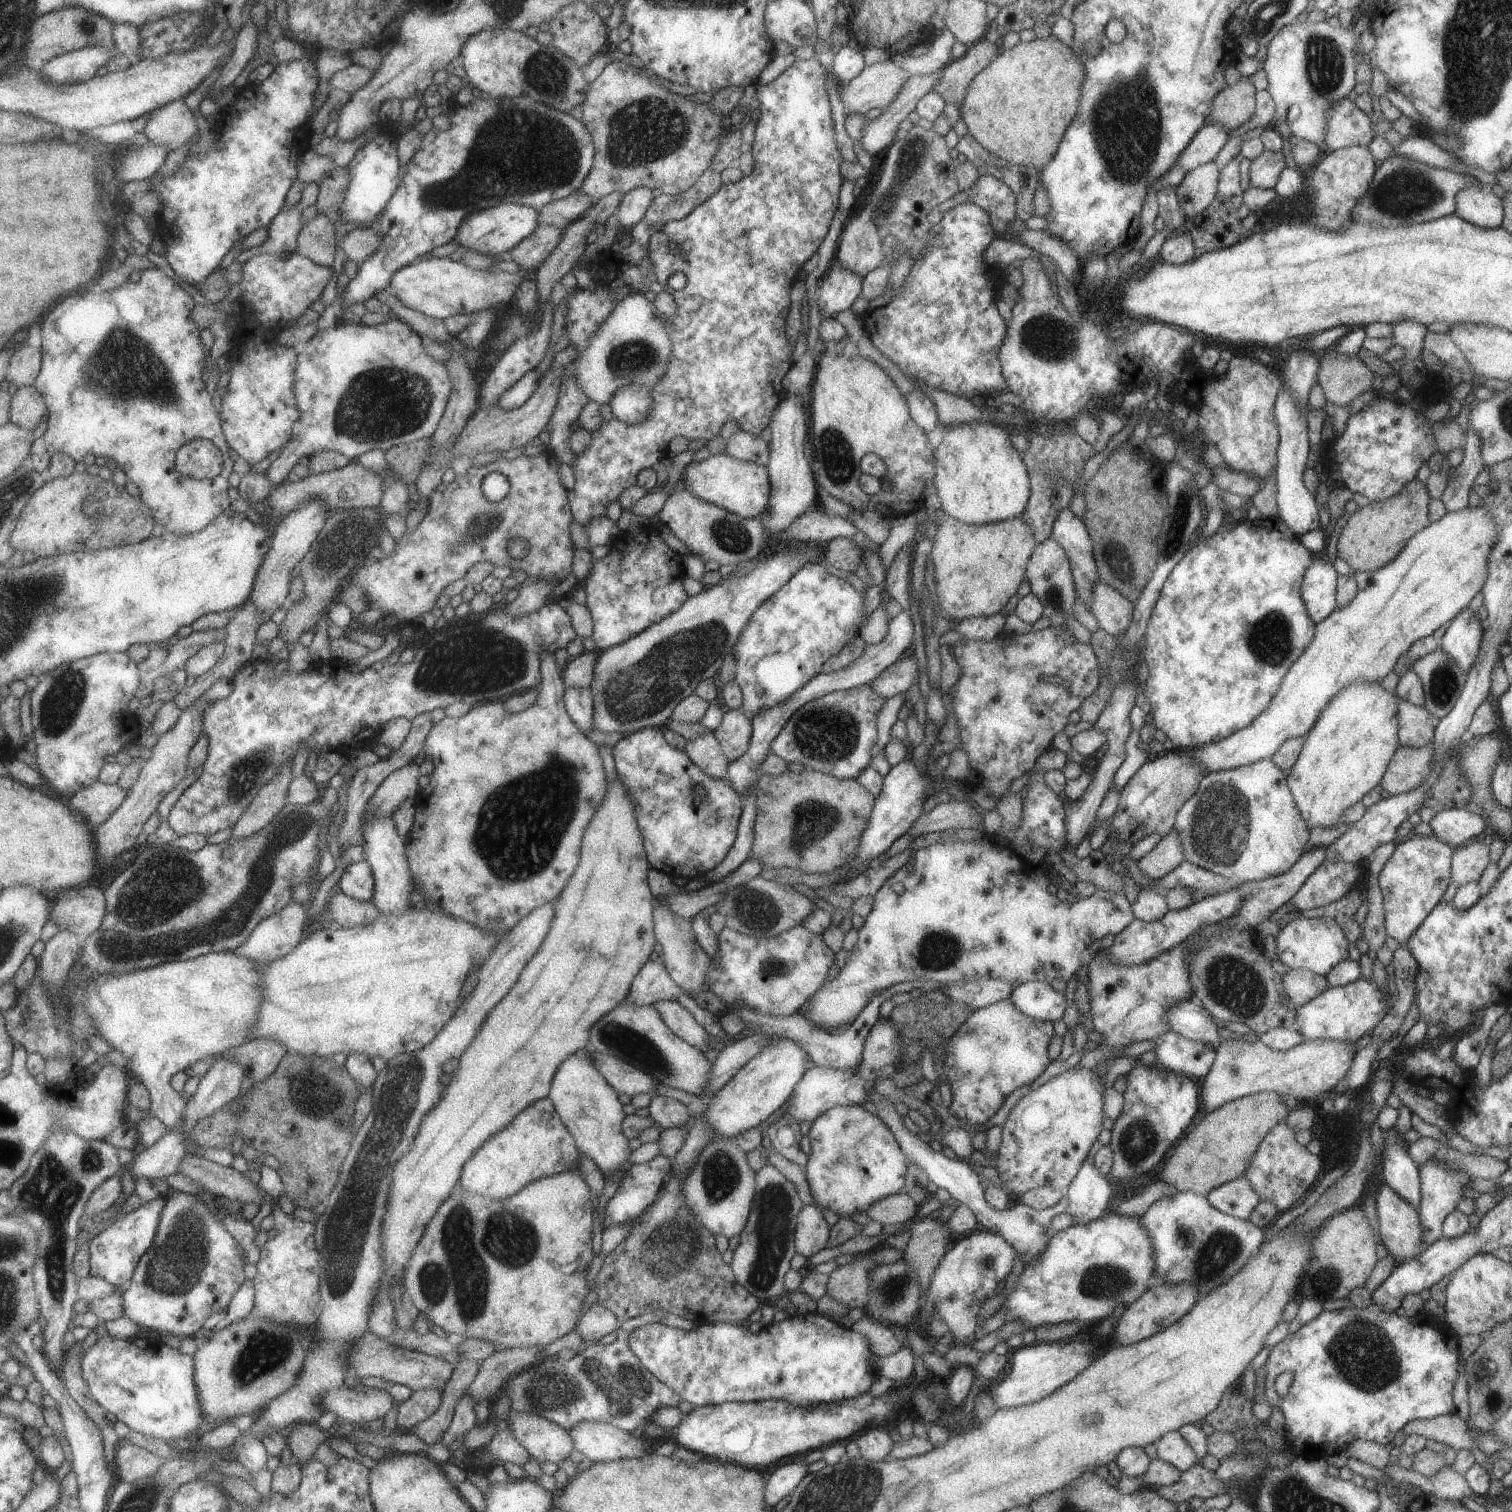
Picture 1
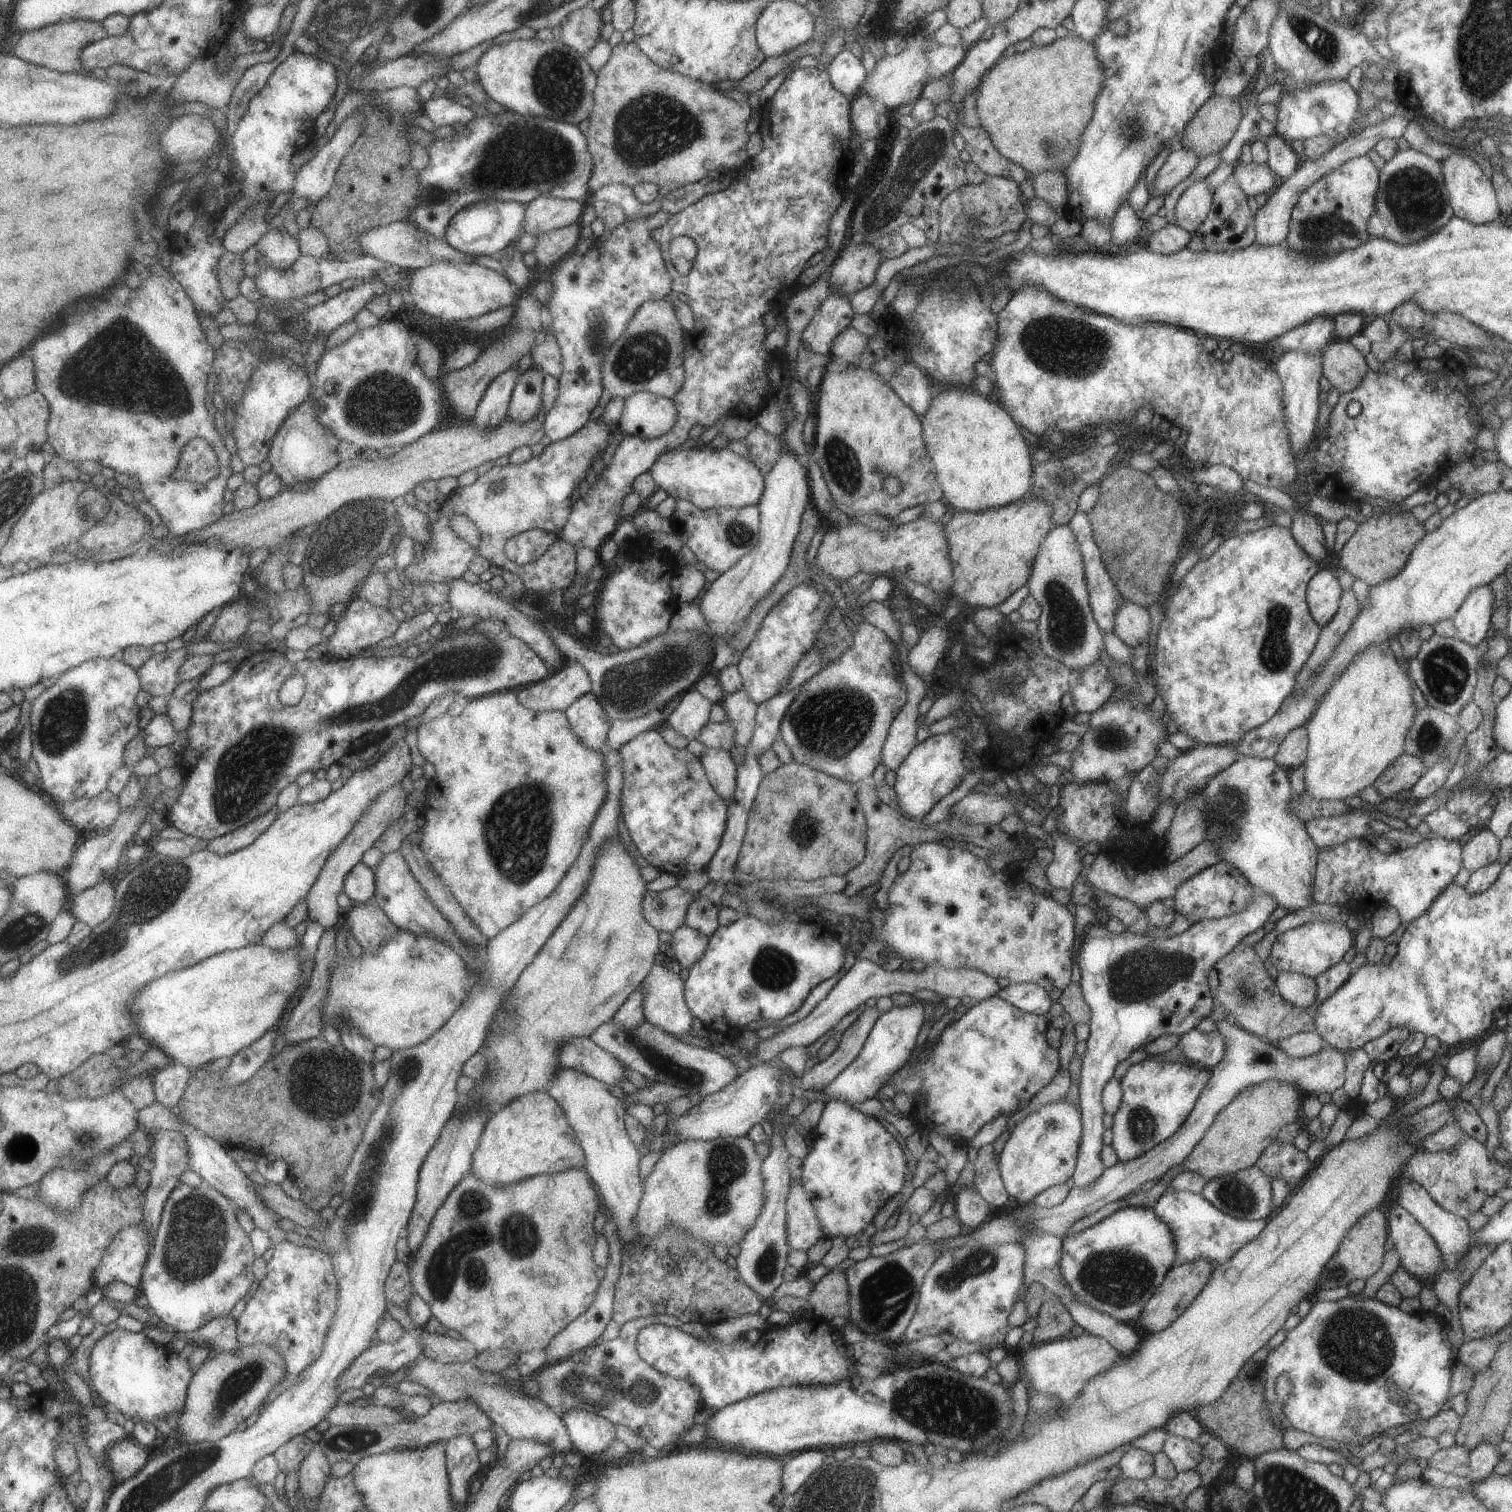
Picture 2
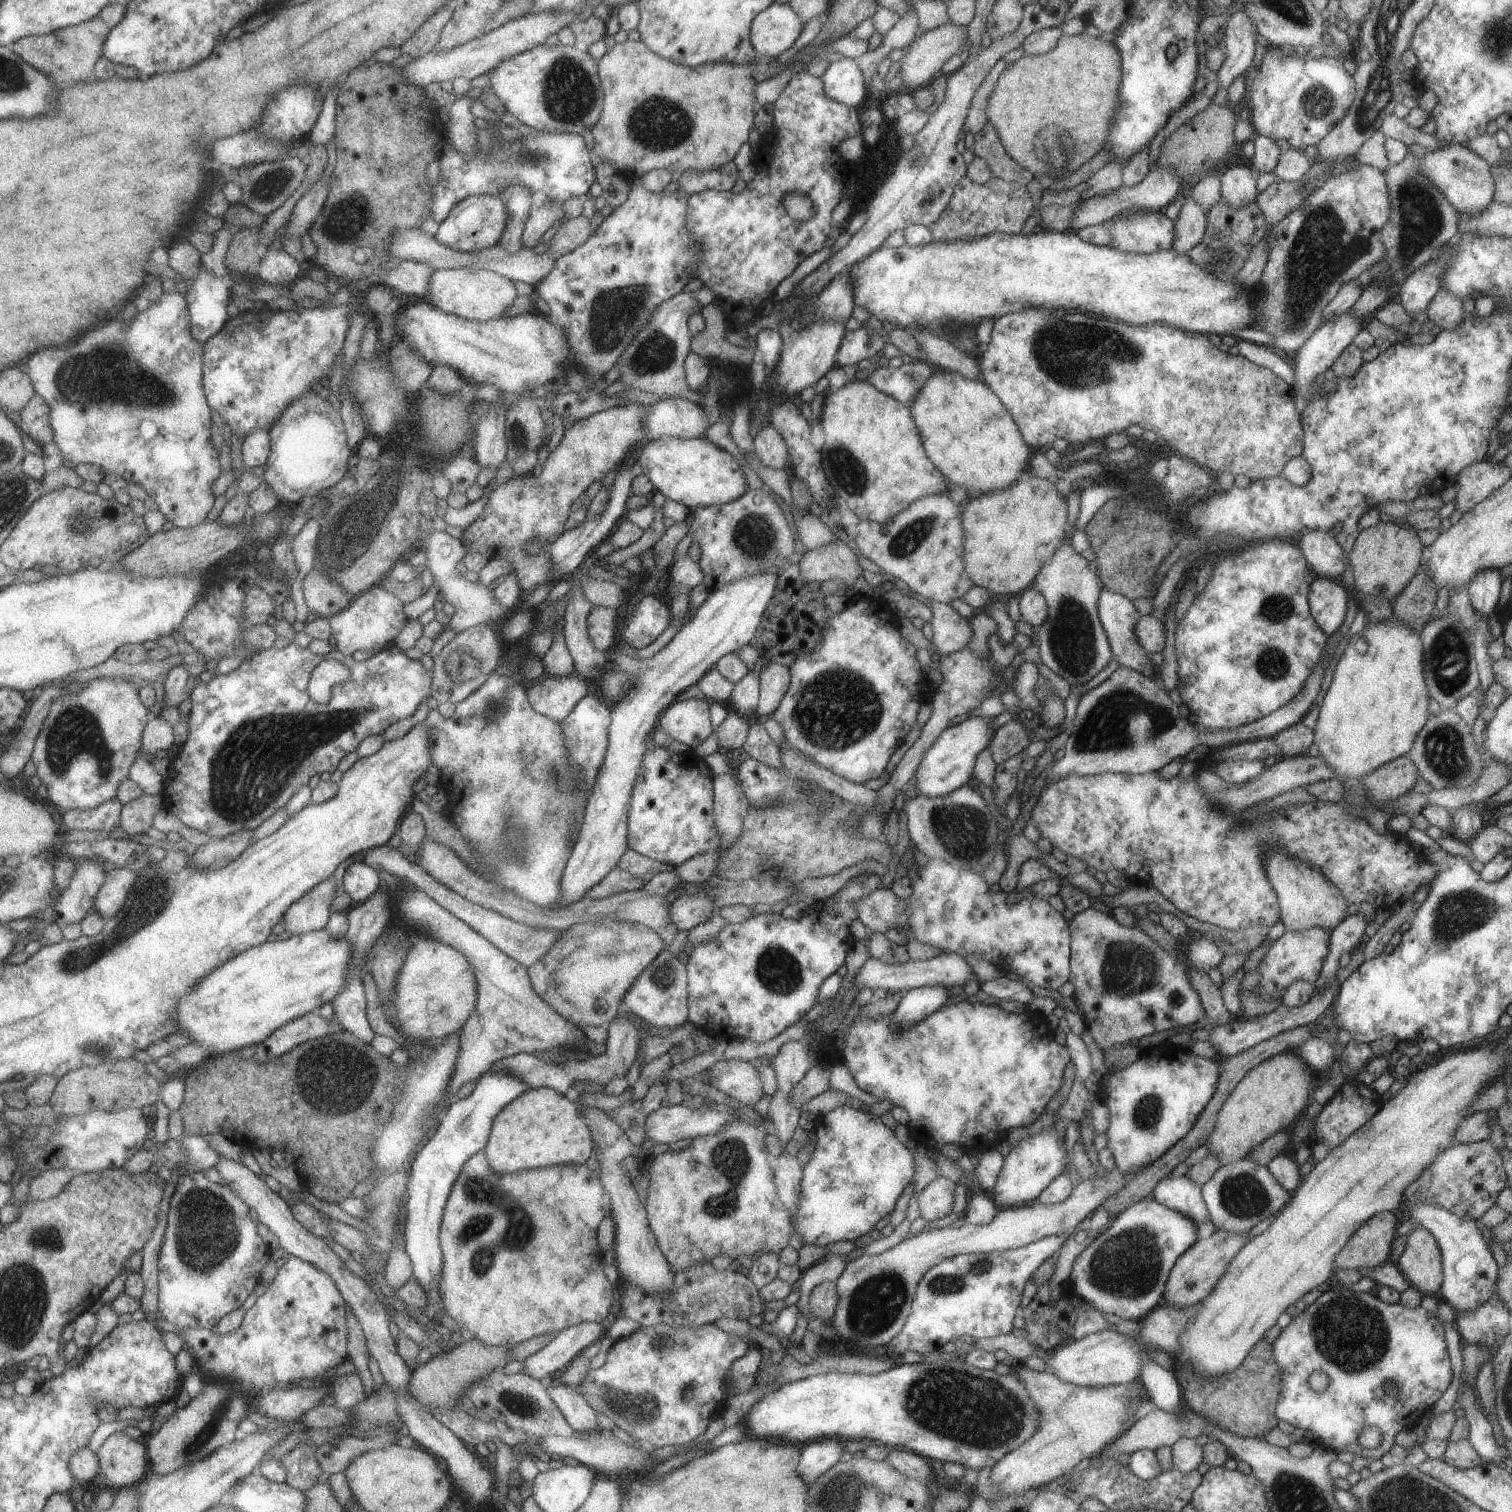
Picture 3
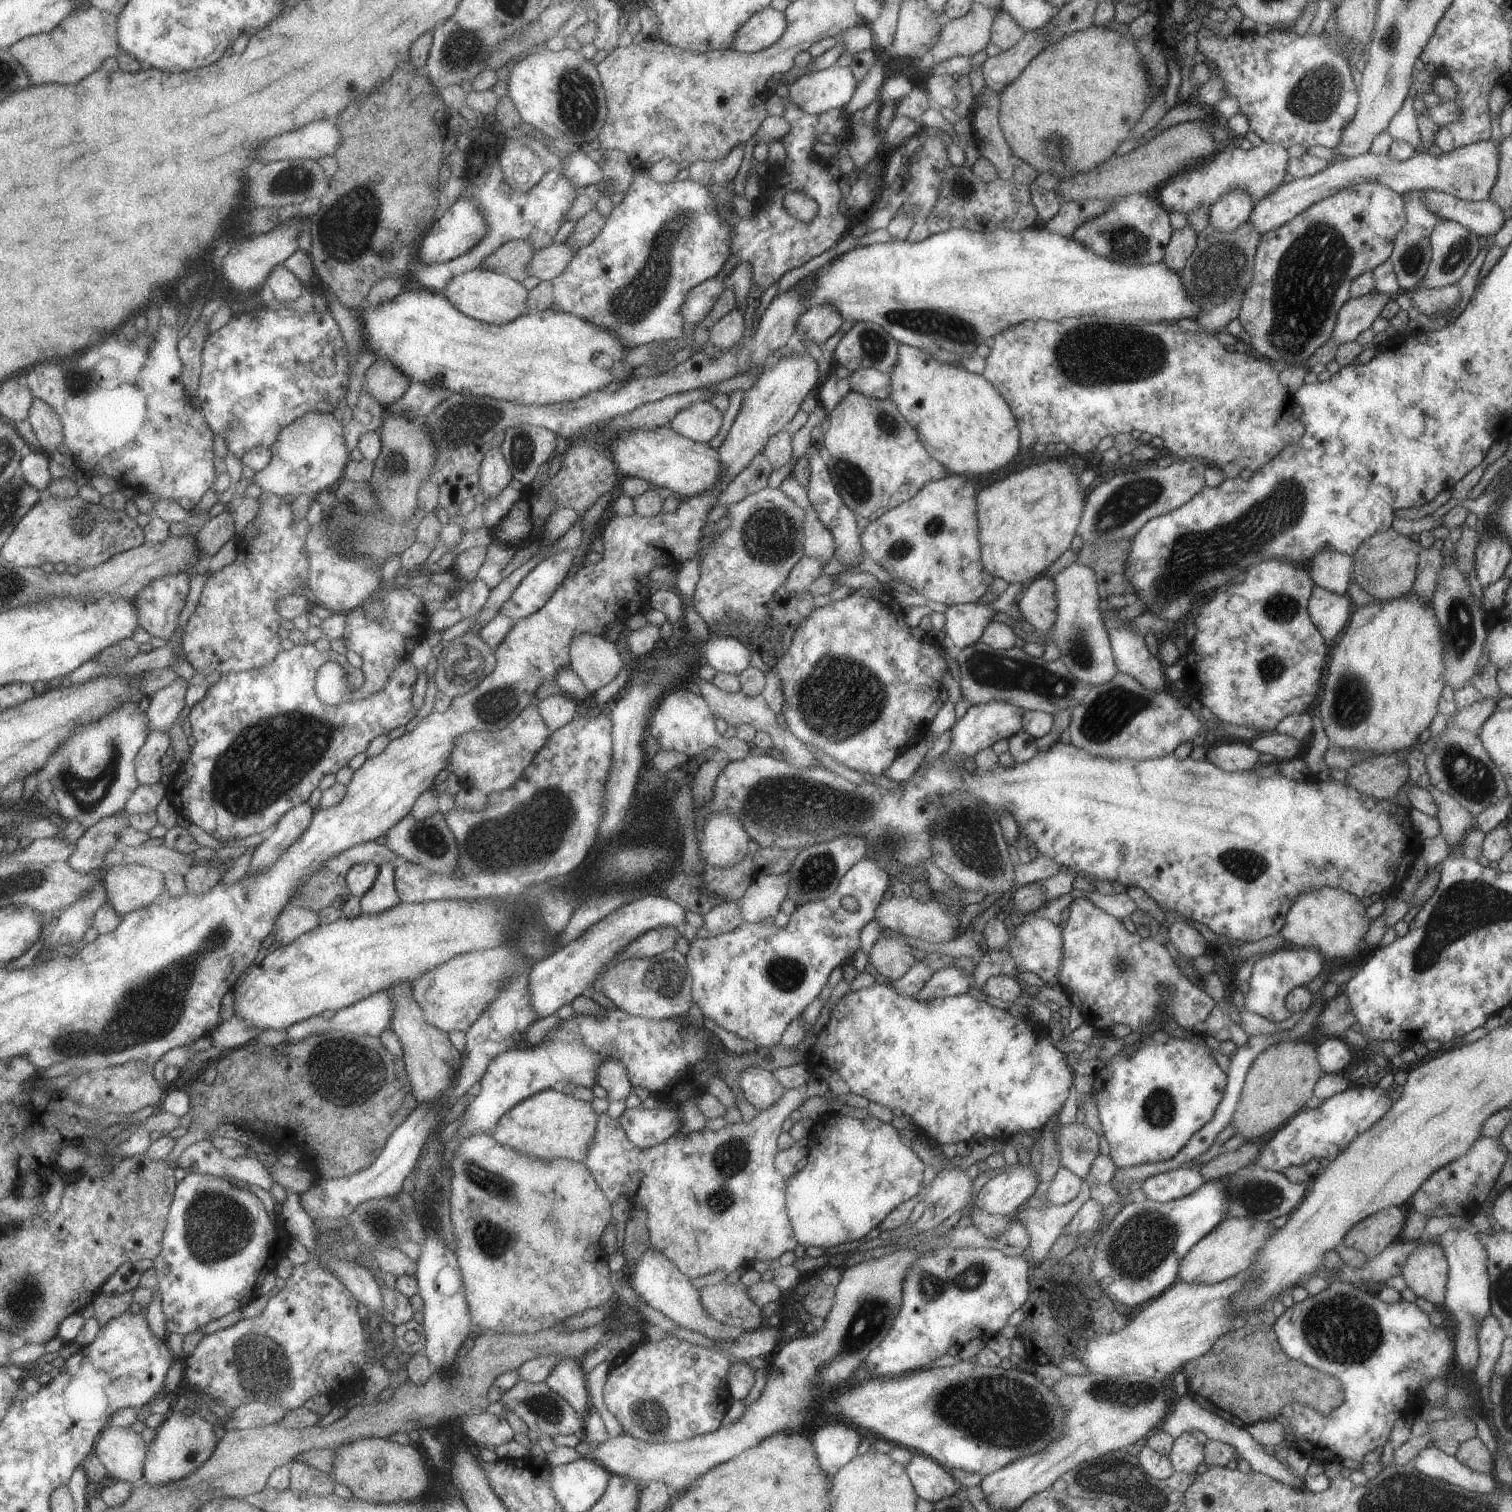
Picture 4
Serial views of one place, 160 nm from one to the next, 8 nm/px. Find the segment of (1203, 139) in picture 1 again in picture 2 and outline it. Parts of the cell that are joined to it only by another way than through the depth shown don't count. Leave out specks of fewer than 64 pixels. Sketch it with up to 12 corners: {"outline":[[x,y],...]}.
{"outline":[[1174,146],[1157,170],[1149,198],[1164,199],[1191,174],[1195,152]]}

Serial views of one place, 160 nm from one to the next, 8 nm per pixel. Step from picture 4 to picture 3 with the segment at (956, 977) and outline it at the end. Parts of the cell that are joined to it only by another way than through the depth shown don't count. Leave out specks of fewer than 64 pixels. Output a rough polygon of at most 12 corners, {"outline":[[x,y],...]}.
{"outline":[[949,988],[908,990],[891,1013],[898,1033],[941,1008]]}

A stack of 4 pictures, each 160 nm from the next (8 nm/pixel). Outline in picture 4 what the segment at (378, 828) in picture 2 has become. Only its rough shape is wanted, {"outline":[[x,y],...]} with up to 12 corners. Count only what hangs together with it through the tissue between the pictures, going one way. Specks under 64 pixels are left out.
{"outline":[[289,903],[275,942],[286,945],[320,925],[320,913]]}

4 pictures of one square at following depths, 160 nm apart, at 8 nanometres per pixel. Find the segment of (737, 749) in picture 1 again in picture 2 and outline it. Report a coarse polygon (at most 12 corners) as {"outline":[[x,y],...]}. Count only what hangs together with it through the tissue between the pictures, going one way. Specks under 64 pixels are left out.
{"outline":[[743,688],[720,704],[735,730],[733,746],[752,736],[757,705]]}

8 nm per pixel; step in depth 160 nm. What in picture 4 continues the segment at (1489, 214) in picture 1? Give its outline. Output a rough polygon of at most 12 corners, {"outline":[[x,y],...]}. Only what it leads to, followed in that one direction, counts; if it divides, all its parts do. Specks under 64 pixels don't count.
{"outline":[[1491,138],[1403,162],[1336,157],[1252,206],[1261,236],[1361,183],[1402,196],[1437,189],[1484,201],[1495,182]]}

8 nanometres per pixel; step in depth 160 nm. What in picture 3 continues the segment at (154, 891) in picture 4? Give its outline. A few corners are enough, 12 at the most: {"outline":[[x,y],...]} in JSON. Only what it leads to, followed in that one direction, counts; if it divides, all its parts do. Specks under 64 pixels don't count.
{"outline":[[110,868],[95,910],[117,916],[141,878],[130,868]]}

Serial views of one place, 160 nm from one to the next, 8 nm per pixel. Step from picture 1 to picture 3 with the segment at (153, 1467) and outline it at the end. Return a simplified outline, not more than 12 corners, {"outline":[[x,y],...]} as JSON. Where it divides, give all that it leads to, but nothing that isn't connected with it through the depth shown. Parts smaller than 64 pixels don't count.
{"outline":[[124,1431],[97,1453],[119,1489],[148,1478],[148,1446]]}

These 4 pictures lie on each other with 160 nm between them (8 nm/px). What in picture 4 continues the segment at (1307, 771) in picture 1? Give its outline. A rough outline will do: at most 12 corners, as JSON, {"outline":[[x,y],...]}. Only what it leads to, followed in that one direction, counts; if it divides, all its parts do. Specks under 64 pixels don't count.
{"outline":[[1432,603],[1357,606],[1327,658],[1330,746],[1405,751],[1445,686]]}

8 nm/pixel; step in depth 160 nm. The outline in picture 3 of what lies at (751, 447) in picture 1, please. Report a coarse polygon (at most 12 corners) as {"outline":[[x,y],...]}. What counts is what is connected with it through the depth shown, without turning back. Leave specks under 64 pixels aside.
{"outline":[[770,424],[753,437],[755,456],[789,469],[787,445]]}

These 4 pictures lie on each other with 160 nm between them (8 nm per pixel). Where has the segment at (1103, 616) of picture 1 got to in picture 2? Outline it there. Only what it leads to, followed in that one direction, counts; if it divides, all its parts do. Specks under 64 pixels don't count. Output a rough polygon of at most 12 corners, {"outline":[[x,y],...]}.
{"outline":[[1133,602],[1119,604],[1111,632],[1130,648],[1148,642],[1151,618]]}

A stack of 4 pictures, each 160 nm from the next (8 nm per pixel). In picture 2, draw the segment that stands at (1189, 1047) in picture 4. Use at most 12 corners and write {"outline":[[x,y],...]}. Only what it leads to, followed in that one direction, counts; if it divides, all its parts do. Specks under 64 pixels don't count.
{"outline":[[1148,1056],[1119,1081],[1110,1146],[1134,1160],[1192,1112],[1209,1070]]}

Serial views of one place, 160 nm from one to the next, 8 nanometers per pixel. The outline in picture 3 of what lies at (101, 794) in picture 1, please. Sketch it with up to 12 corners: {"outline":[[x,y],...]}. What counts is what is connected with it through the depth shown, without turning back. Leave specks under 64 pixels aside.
{"outline":[[113,799],[96,809],[71,809],[69,830],[113,831],[122,826],[124,802]]}

